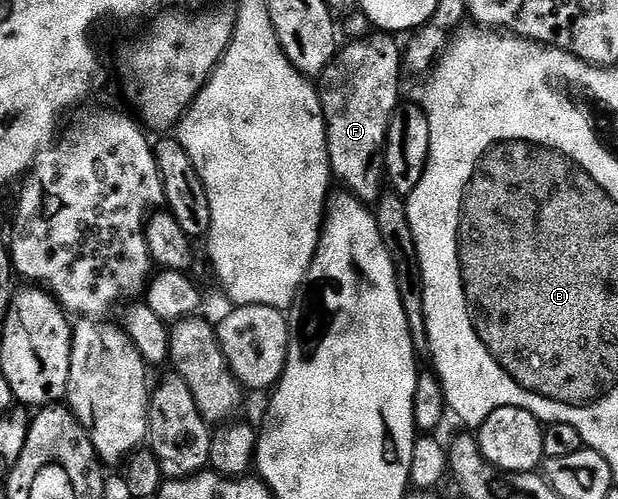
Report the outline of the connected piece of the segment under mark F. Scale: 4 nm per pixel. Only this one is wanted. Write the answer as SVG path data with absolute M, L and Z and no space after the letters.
M374 35L367 41L354 41L339 48L334 62L322 73L320 96L322 114L326 116L326 142L330 152L330 172L342 180L341 188L363 203L377 202L382 196L386 175L386 136L392 115L400 104L398 84L404 74L404 53L393 36Z

